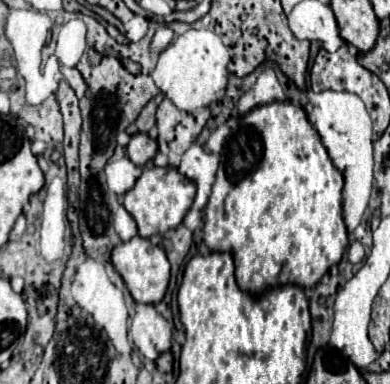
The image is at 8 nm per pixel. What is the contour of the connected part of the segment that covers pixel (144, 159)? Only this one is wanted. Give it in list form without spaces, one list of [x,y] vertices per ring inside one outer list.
[[[135,134],[131,136],[131,142],[127,146],[127,156],[137,166],[145,166],[149,160],[153,160],[157,152],[157,142],[149,138],[147,134]]]

